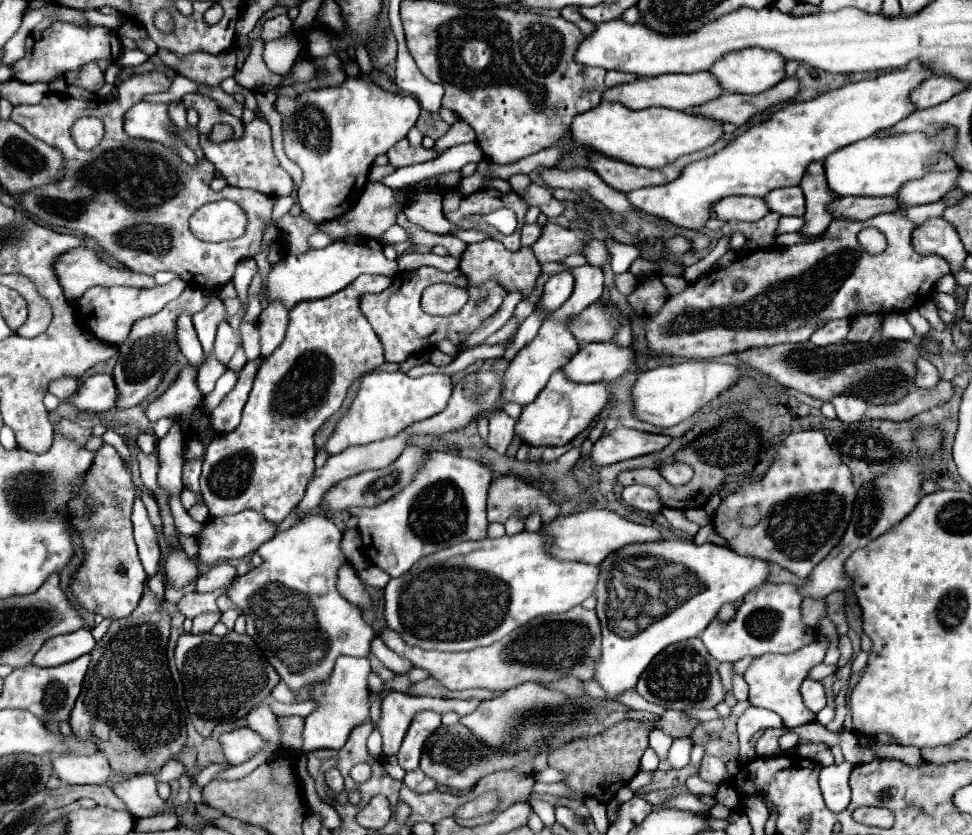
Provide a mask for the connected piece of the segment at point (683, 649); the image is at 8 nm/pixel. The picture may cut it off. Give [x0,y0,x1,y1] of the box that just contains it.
[637,638,725,710]

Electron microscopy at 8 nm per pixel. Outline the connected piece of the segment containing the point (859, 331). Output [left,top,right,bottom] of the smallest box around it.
[843,314,883,344]

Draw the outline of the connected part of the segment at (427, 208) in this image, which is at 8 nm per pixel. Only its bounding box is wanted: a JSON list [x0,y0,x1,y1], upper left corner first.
[405,192,459,234]

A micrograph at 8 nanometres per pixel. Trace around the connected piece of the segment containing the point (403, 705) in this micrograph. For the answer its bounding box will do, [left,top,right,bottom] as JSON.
[379,692,479,756]

